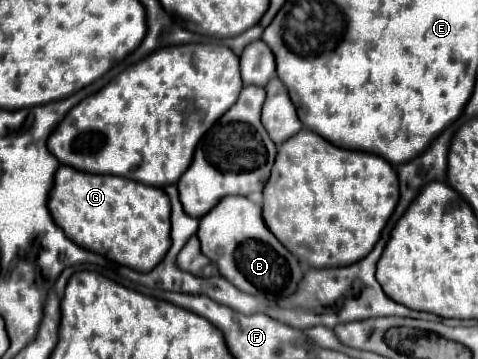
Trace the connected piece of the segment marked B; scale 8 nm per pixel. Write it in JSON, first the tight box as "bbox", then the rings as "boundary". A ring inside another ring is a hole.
{"bbox":[196,197,304,299],"boundary":[[[246,197],[220,199],[220,203],[200,219],[196,235],[204,255],[218,265],[222,277],[244,293],[268,295],[268,299],[286,297],[296,291],[296,285],[304,275],[298,259],[264,225],[260,205]]]}

